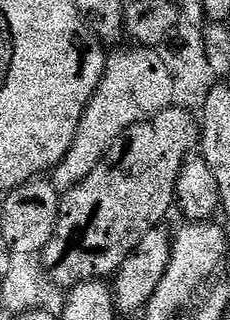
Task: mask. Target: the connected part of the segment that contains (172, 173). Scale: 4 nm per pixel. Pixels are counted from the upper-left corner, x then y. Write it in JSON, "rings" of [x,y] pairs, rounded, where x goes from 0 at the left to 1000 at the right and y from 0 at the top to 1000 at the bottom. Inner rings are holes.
{"rings":[[[717,344],[578,400],[548,494],[487,506],[470,534],[417,531],[296,606],[309,613],[287,613],[283,684],[326,706],[326,763],[278,791],[274,813],[257,822],[257,872],[291,903],[465,872],[474,859],[504,863],[587,794],[630,738],[687,713],[678,706],[739,666],[743,644],[765,644],[783,550],[804,531],[813,481],[870,444],[874,397],[852,363],[843,372],[813,347],[761,344]]]}

